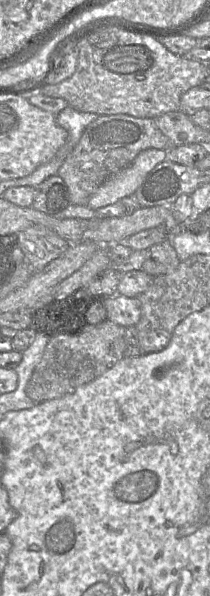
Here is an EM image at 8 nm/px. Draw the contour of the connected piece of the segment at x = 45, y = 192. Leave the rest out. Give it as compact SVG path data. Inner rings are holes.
M58 175L47 178L34 189L32 207L47 215L53 216L70 204L68 188Z

